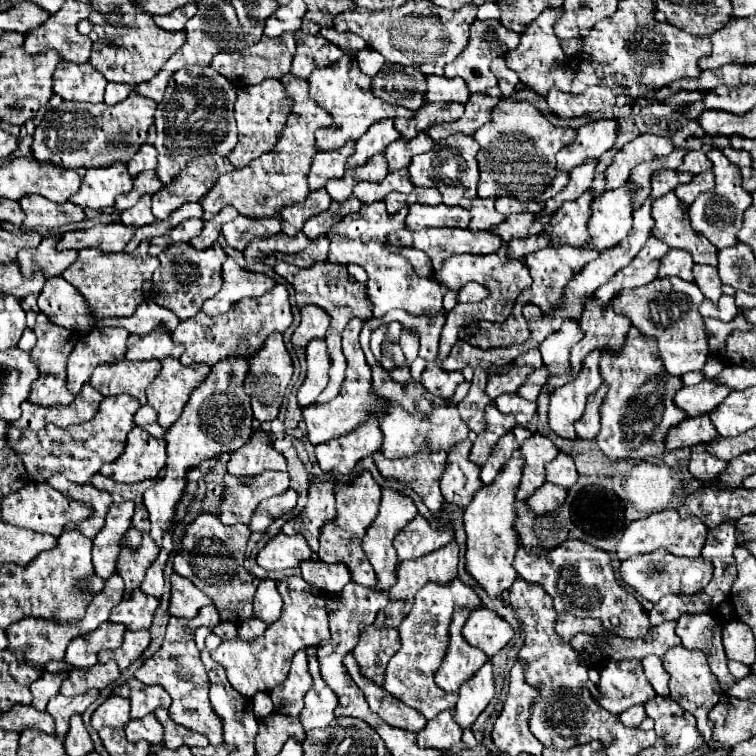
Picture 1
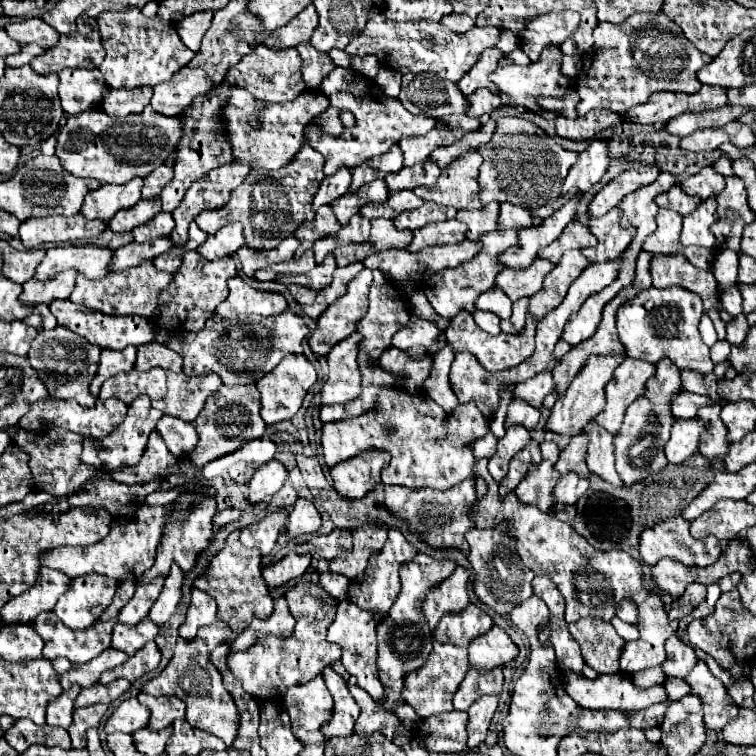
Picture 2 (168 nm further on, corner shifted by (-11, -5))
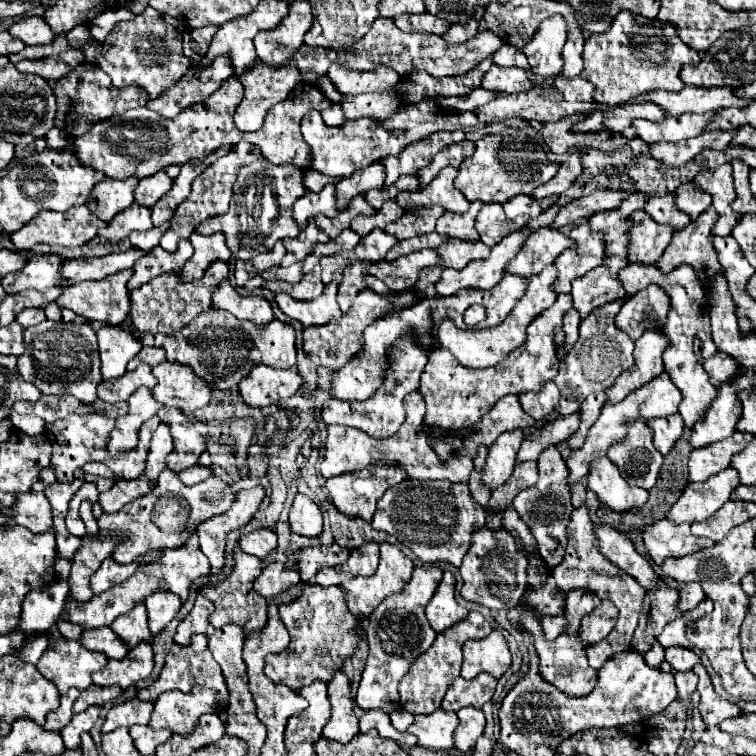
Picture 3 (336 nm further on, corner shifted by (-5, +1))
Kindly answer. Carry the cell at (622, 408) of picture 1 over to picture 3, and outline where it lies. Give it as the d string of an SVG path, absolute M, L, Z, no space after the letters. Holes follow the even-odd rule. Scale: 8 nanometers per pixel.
M645 421L631 423L625 443L613 445L613 449L609 449L607 457L611 463L617 465L617 469L621 471L621 477L625 477L625 481L629 485L635 485L635 487L649 491L657 483L657 475L659 475L659 469L663 463L663 455L653 447L653 431L647 427Z

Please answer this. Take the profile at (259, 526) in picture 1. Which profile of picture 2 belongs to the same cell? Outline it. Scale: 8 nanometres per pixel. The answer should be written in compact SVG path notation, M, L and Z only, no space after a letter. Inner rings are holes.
M297 499L293 505L293 511L289 515L289 523L285 527L285 533L291 537L299 537L303 533L315 533L321 525L321 515L315 509L315 505L307 499Z

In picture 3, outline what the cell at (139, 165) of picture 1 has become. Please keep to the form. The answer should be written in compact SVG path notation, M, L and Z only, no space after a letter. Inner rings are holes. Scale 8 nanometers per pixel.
M165 171L155 173L153 177L145 177L139 181L137 189L135 189L135 201L143 207L153 209L153 205L171 189L173 181L167 177Z

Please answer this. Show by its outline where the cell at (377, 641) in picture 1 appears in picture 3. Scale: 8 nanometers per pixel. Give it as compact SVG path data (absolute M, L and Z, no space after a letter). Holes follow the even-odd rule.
M415 567L411 581L405 585L403 593L387 597L371 615L369 615L369 627L365 629L367 641L369 641L369 659L361 677L361 685L357 689L357 705L363 711L381 709L387 715L391 715L399 707L397 697L397 685L403 679L403 675L409 671L411 663L429 649L429 645L435 641L437 633L431 629L425 607L431 601L439 581L443 577L443 571L439 567Z

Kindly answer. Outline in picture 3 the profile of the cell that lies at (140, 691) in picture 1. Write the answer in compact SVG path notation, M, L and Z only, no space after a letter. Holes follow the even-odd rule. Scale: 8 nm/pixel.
M193 687L189 693L183 691L165 691L155 701L155 709L149 725L153 729L167 727L173 733L189 737L197 725L197 719L203 713L215 713L217 691L207 687Z

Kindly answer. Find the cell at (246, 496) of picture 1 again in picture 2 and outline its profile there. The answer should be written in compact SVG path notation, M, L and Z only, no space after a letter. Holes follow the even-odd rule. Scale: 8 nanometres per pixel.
M281 507L269 513L267 517L263 517L259 523L253 523L241 529L241 543L245 547L257 547L263 555L269 555L277 541L277 535L283 531L287 515L289 515L289 509Z

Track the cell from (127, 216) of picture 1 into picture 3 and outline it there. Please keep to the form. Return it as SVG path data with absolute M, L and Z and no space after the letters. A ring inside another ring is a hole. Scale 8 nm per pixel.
M153 227L153 229L145 231L145 233L137 233L137 231L133 231L133 233L129 235L129 241L131 241L133 247L137 247L137 249L141 249L141 251L151 251L153 247L159 245L161 235L163 235L163 229Z

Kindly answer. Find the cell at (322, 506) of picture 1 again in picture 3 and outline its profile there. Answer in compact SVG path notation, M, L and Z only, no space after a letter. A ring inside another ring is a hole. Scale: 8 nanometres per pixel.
M339 545L307 547L307 549L301 549L289 557L291 563L297 563L297 571L299 571L303 583L311 581L319 569L343 565L347 559L349 559L349 551L339 549Z

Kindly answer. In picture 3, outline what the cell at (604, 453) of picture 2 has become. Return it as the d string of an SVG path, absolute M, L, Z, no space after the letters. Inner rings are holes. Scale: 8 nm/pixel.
M607 457L593 461L587 487L613 513L627 513L635 507L641 507L649 499L649 493L645 489L631 487L623 479L621 473L615 469L615 465Z

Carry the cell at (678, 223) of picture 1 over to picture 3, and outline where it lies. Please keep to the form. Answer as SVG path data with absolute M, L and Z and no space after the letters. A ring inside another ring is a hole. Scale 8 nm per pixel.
M635 211L629 219L633 225L629 229L627 261L653 265L669 245L673 229L669 229L669 225L657 225L645 211Z

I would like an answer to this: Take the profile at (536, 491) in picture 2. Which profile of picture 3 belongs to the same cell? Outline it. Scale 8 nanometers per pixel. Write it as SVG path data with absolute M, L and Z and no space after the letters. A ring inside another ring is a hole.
M557 447L553 449L545 449L545 453L541 453L539 457L539 481L521 491L515 499L513 499L513 507L519 513L519 517L525 521L525 525L529 527L531 535L537 541L537 549L541 559L553 569L563 561L565 549L567 549L567 523L571 519L571 487L569 487L569 469L561 457L561 453L557 451Z

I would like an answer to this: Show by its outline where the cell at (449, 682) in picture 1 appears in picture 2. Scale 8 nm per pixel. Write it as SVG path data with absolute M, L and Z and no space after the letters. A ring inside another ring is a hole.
M469 667L463 683L459 685L453 697L453 707L457 711L467 711L469 705L481 695L499 695L501 685L503 685L501 667L495 667L491 671L477 671L475 667Z

